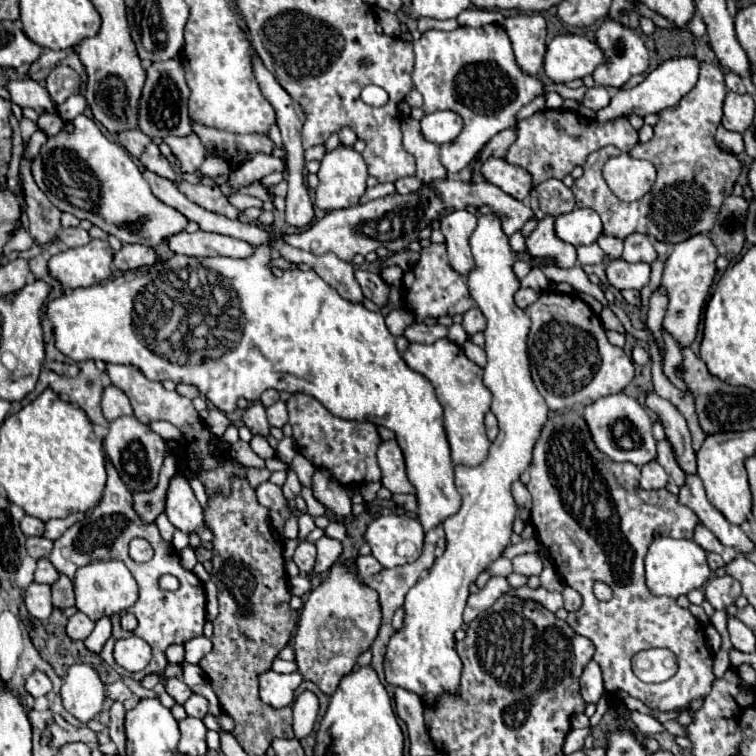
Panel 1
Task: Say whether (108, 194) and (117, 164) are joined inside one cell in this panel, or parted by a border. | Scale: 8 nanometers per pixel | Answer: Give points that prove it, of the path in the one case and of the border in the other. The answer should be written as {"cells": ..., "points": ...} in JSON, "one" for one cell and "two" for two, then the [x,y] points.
{"cells":"one","points":[[111,180]]}

